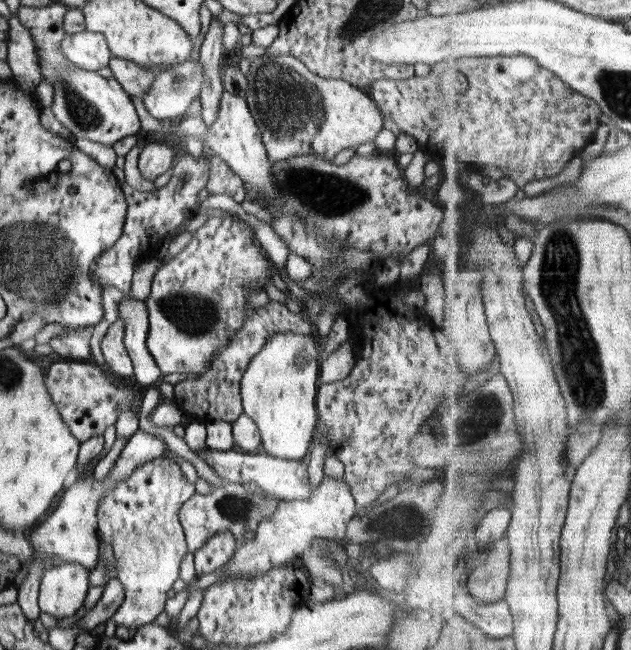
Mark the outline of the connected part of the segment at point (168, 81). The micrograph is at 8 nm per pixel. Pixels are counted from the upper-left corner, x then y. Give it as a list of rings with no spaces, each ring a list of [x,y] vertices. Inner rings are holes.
[[[186,60],[158,73],[142,102],[158,120],[186,114],[192,101],[201,94],[204,72],[202,64]]]

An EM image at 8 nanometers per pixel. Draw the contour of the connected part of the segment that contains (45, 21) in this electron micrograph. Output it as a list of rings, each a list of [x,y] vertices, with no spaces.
[[[54,2],[48,8],[20,6],[18,21],[32,34],[36,45],[36,57],[42,76],[54,87],[52,113],[68,128],[74,139],[88,139],[102,144],[113,145],[126,136],[136,135],[141,129],[140,119],[129,95],[124,92],[114,77],[104,78],[94,70],[78,68],[62,54],[64,15],[68,6]]]

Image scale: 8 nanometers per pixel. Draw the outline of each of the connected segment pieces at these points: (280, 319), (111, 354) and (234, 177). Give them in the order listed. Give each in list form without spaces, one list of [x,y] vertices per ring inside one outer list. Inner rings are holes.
[[[269,301],[267,305],[260,306],[246,317],[244,326],[236,332],[230,344],[226,345],[215,360],[211,363],[208,372],[197,378],[188,378],[176,383],[174,387],[173,402],[182,413],[186,414],[192,422],[205,424],[208,421],[224,421],[233,423],[242,413],[243,404],[240,394],[240,381],[248,363],[260,350],[272,334],[280,332],[294,332],[313,338],[315,326],[306,321],[299,313],[288,311],[280,302]]]
[[[118,317],[110,325],[100,344],[107,369],[121,379],[133,375],[133,362],[125,348],[124,337],[124,321]]]
[[[216,154],[207,156],[210,174],[207,182],[207,190],[212,194],[225,194],[241,203],[246,198],[244,181]]]

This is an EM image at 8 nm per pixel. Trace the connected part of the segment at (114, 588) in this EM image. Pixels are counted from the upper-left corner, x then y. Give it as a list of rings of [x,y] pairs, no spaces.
[[[111,578],[104,587],[102,597],[92,609],[86,611],[75,626],[89,633],[94,632],[96,626],[114,616],[122,601],[124,601],[124,586],[121,586],[117,578]]]

